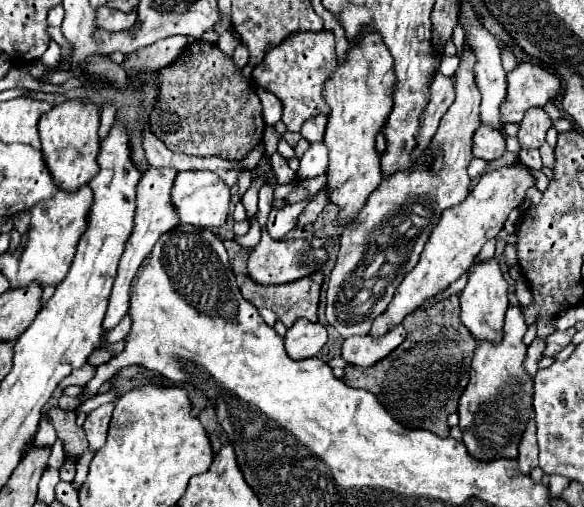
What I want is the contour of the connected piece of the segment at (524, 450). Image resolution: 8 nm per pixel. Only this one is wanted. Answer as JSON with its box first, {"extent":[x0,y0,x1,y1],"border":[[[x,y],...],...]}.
{"extent":[519,417,537,475],"border":[[[535,417],[527,423],[527,429],[523,433],[523,439],[519,443],[519,471],[529,475],[537,467],[537,441],[535,441]]]}

